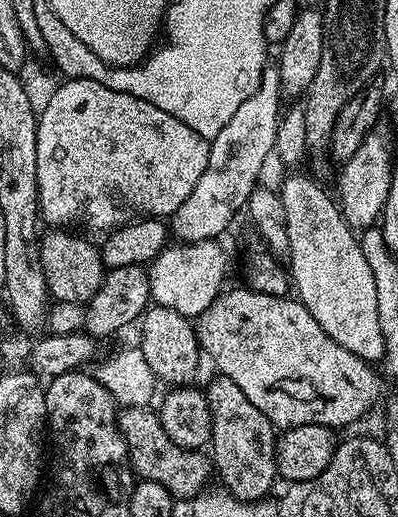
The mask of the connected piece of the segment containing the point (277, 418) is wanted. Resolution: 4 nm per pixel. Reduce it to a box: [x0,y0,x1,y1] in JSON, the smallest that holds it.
[195,287,382,431]

